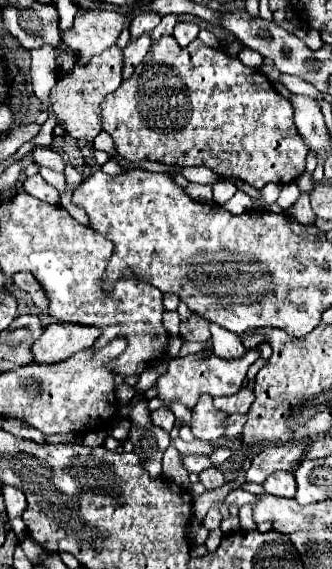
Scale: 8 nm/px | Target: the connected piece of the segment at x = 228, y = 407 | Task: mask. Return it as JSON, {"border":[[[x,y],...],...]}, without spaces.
{"border":[[[241,388],[233,396],[223,396],[223,398],[213,398],[213,404],[217,410],[225,414],[245,414],[253,402],[253,392],[249,388]]]}

